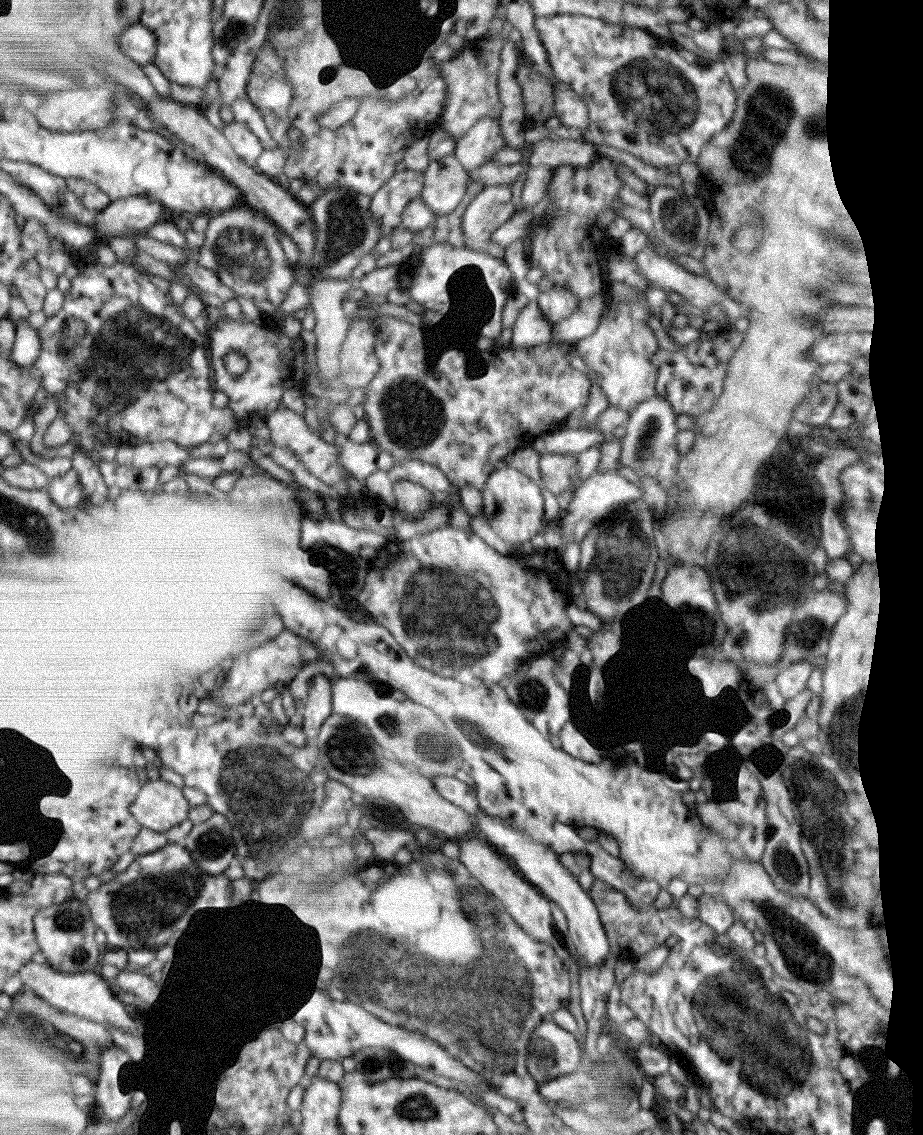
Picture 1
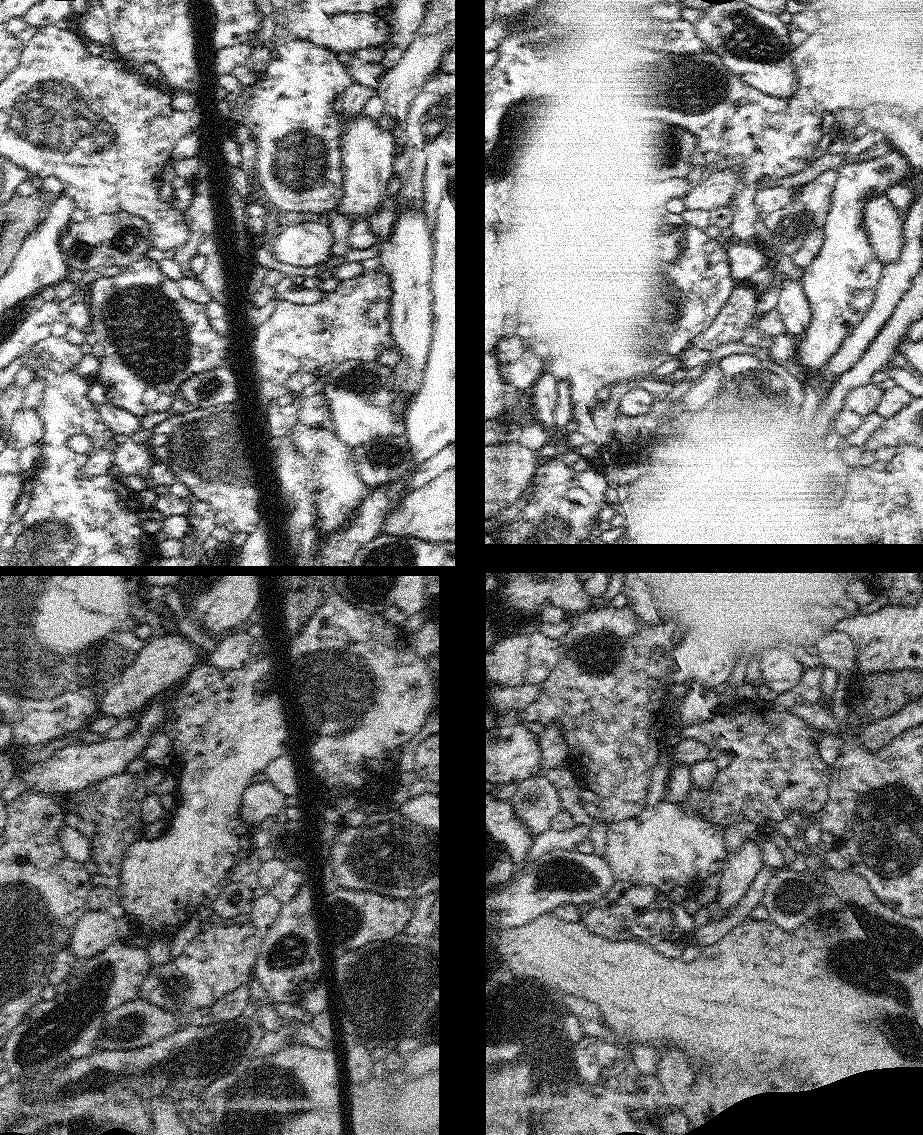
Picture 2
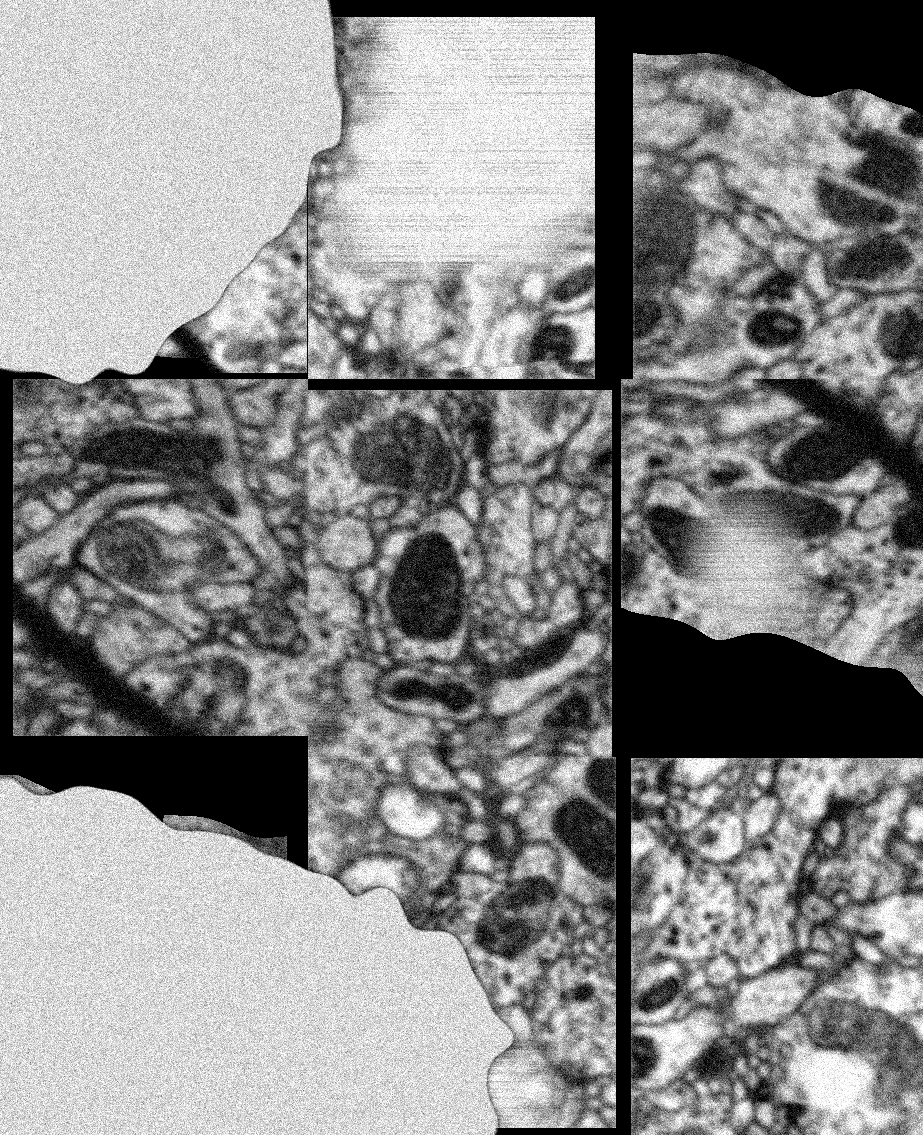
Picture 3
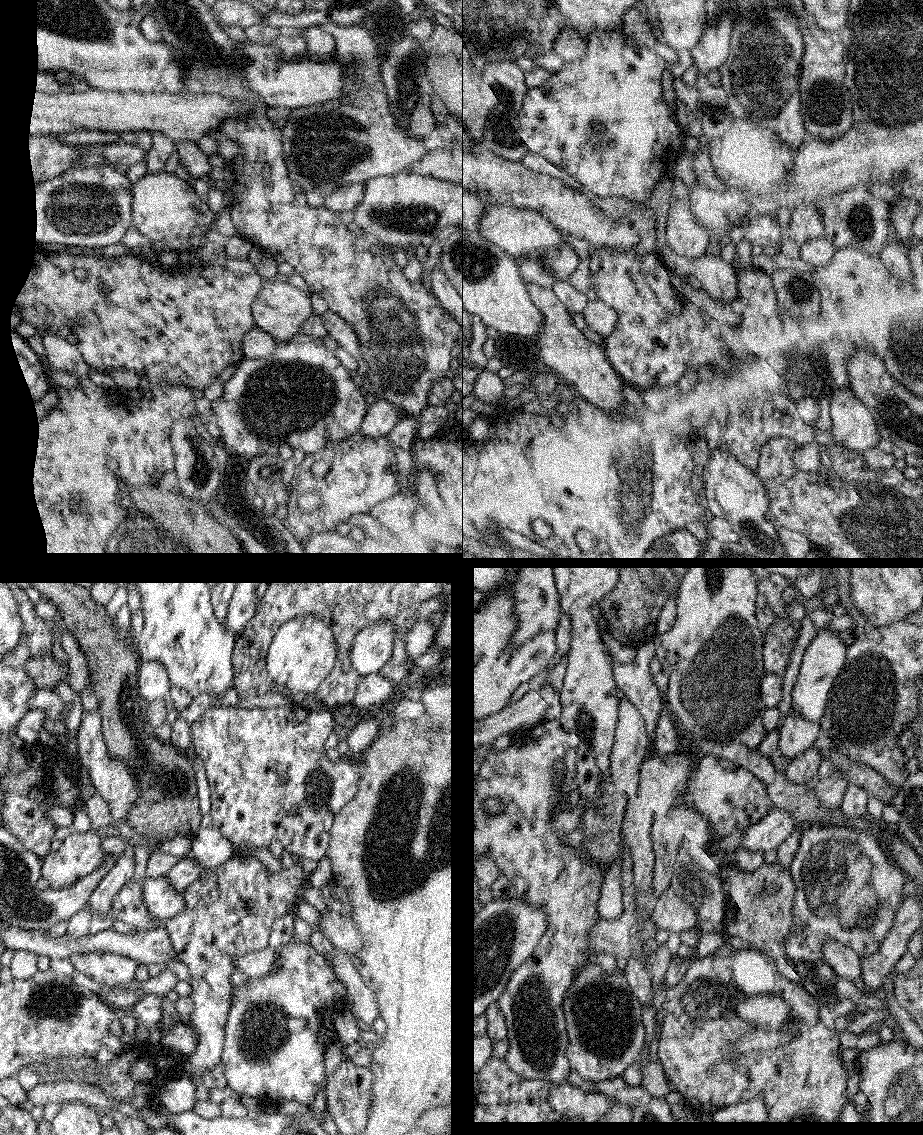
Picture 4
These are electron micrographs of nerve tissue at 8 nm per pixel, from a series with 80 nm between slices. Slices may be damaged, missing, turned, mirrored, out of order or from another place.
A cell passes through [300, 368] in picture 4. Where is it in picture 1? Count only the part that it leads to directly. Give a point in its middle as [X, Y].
[159, 895]

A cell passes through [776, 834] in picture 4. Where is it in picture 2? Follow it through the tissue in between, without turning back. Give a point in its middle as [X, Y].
[794, 311]

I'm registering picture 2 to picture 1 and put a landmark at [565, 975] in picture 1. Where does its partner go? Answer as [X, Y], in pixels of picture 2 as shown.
[46, 732]

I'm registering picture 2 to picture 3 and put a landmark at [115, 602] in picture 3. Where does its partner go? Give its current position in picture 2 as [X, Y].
[762, 344]

